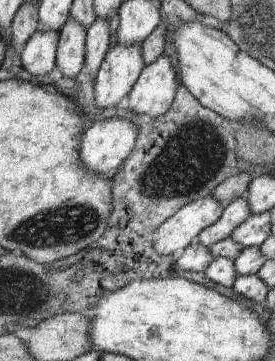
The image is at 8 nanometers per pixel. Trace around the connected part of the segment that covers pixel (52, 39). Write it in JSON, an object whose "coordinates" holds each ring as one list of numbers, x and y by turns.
{"coordinates":[[38,28,28,39,21,52,22,66,34,74,45,77,56,66,56,53,60,34]]}

